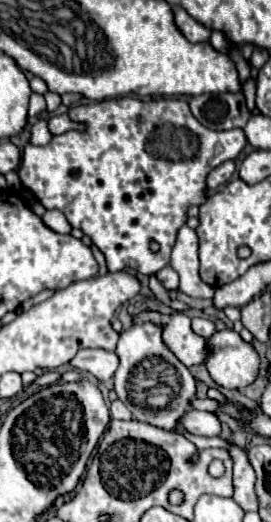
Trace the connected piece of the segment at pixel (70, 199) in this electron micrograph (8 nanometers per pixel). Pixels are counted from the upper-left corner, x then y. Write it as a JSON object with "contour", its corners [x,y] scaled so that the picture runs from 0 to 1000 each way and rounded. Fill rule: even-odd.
{"contour":[[[428,186],[428,190],[384,190],[384,193],[354,193],[354,197],[325,197],[325,201],[288,201],[288,205],[266,205],[258,213],[258,228],[280,232],[280,236],[310,236],[317,247],[310,251],[288,251],[288,247],[266,247],[266,251],[244,251],[214,262],[192,262],[192,270],[177,278],[118,278],[103,274],[89,282],[89,293],[81,293],[81,312],[66,320],[66,335],[74,335],[74,347],[125,366],[133,381],[170,397],[170,400],[214,400],[244,412],[251,427],[280,439],[303,439],[310,450],[325,450],[339,458],[339,466],[384,485],[391,492],[391,504],[399,504],[399,519],[450,519],[450,515],[494,515],[509,523],[531,523],[531,527],[568,527],[583,523],[598,511],[620,508],[627,500],[627,481],[635,481],[635,469],[649,462],[649,443],[672,435],[672,427],[686,423],[686,397],[701,393],[738,395],[760,385],[753,368],[753,343],[760,335],[797,324],[804,316],[834,312],[834,308],[856,308],[886,297],[886,289],[900,285],[908,278],[908,262],[900,262],[900,251],[893,247],[856,247],[856,251],[782,251],[782,247],[760,247],[753,239],[738,239],[716,220],[701,216],[701,205],[694,205],[694,193],[679,190],[642,190],[642,186],[590,186],[590,190],[554,190],[554,193],[517,193],[517,190],[494,190],[494,186]],[[642,243],[642,259],[635,255],[613,255],[613,259],[583,259],[590,251],[635,251]],[[554,274],[561,274],[561,289],[554,289]],[[583,282],[642,282],[642,308],[635,305],[605,305],[605,301],[583,301],[576,297],[576,285]],[[576,462],[590,469],[590,485],[561,485],[554,481],[554,466]]]}

